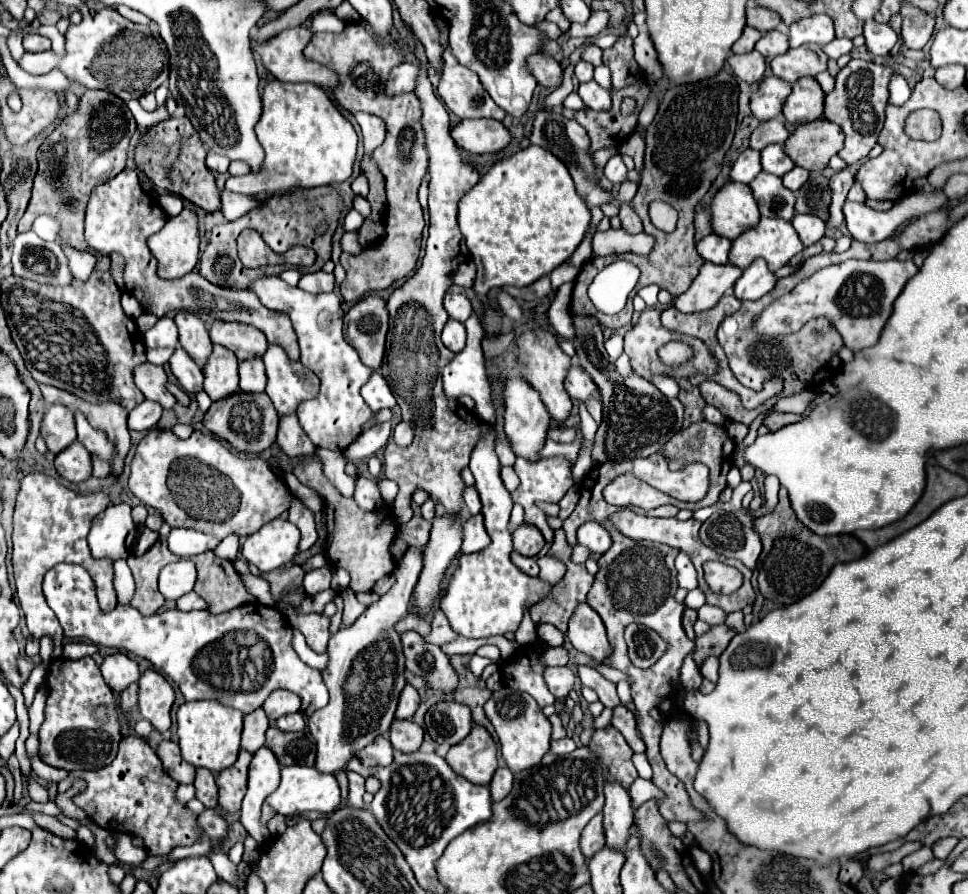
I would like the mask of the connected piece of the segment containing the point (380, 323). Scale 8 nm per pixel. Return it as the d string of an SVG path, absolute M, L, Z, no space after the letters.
M371 293L365 299L357 301L345 313L343 321L345 339L359 351L361 361L371 369L381 367L389 321L385 301L377 293Z

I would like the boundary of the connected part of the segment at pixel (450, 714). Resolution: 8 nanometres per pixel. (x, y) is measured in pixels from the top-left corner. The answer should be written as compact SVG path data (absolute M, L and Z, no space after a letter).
M457 701L435 703L425 715L425 729L437 743L457 745L471 733L471 727L471 709Z

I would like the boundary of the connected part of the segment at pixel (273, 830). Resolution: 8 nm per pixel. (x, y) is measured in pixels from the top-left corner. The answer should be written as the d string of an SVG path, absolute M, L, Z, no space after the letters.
M276 814L268 823L267 827L272 836L278 836L285 832L286 825L286 817L281 814Z

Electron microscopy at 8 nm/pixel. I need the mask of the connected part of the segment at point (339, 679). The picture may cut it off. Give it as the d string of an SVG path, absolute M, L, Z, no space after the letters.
M409 547L405 557L399 561L399 567L393 571L397 583L379 601L371 603L351 627L339 629L329 639L329 663L321 675L331 699L307 721L317 743L315 769L319 769L319 773L335 775L345 771L347 761L357 751L367 747L377 735L389 731L399 695L405 687L405 657L395 623L409 613L411 593L419 579L421 567L421 549Z

